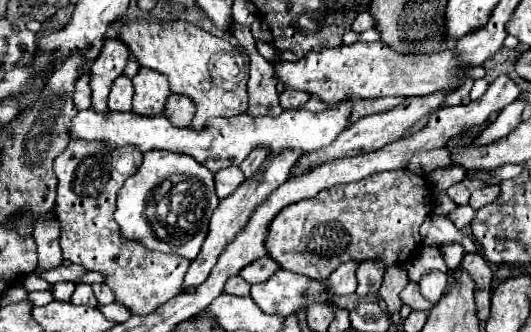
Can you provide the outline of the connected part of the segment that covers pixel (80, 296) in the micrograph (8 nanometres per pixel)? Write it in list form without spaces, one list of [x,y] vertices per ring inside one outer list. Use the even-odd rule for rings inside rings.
[[[77,285],[73,297],[71,297],[73,305],[89,305],[89,307],[97,307],[97,299],[93,295],[91,285]]]

